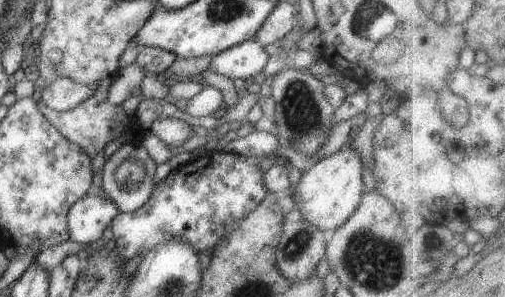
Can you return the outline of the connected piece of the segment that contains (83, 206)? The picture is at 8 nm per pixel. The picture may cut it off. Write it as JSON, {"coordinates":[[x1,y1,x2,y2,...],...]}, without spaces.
{"coordinates":[[83,197,73,203,67,213,69,239,91,245,101,239,103,232,119,214,114,202,103,197]]}

